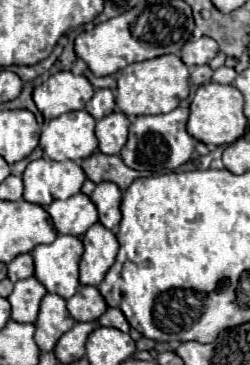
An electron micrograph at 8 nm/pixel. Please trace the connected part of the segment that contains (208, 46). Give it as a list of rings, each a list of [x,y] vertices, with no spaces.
[[[202,36],[194,42],[186,42],[186,46],[182,48],[182,62],[188,68],[202,66],[202,64],[208,64],[216,54],[218,54],[216,40],[208,38],[208,36]]]

